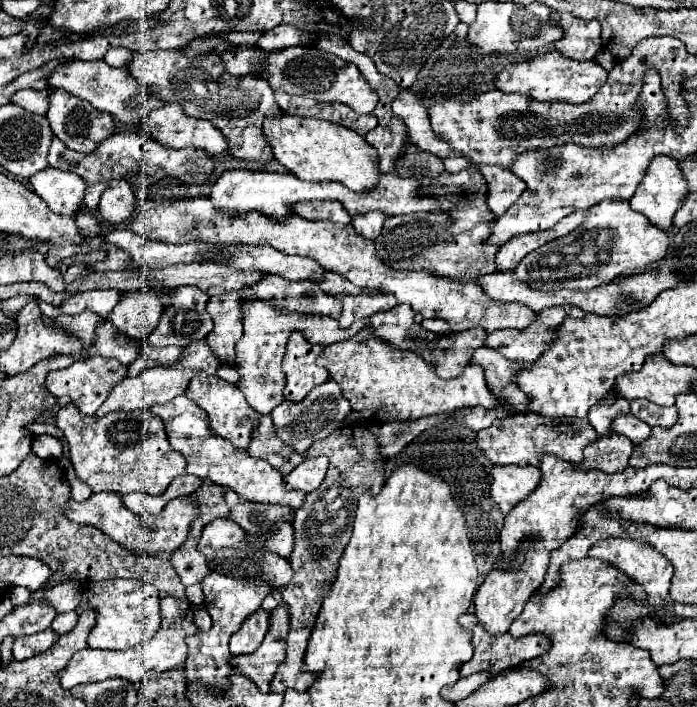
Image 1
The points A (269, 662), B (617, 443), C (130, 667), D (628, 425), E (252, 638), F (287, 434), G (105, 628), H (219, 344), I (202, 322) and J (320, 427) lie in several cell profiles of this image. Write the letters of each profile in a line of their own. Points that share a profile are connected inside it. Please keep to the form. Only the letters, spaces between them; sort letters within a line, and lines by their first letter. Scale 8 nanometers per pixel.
A
B
C
D
E
F J
G
H
I

